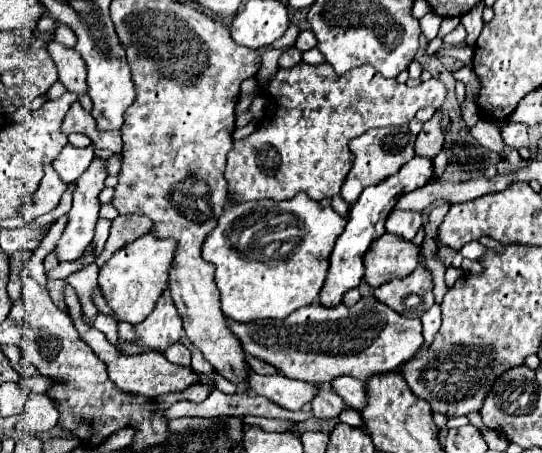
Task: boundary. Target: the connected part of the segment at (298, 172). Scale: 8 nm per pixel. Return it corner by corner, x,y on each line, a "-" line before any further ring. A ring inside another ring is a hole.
296,64
288,70
278,70
276,76
264,86
270,111
260,124
260,128
250,134
248,138
236,140
234,148
228,152
228,166
226,166
226,180
232,198
240,204
246,200
260,200
272,198
276,202
294,198
298,192
306,192
312,200
332,198
340,194
340,186
346,174
352,168
352,152
348,142
360,134
364,134
372,126
402,126
408,124
414,114
424,108
440,108
446,98
446,88
436,78
422,82
416,88
408,88
396,80
384,78
376,72
374,66
360,66
350,70
348,74
338,76
332,66
320,64

